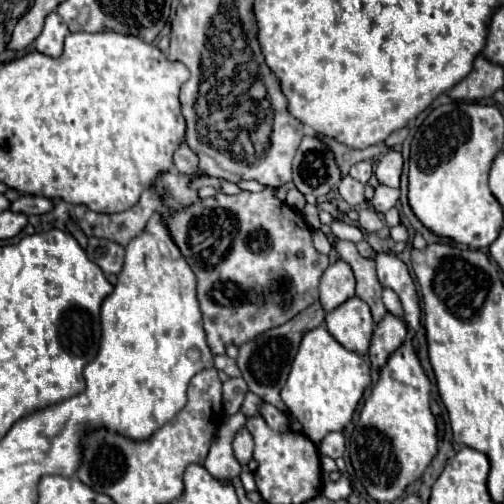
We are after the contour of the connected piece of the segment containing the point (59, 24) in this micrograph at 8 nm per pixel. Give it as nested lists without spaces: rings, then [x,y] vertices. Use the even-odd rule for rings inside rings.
[[[51,12],[51,14],[45,18],[43,32],[41,32],[39,38],[35,40],[37,52],[47,54],[47,56],[53,56],[53,58],[61,56],[61,52],[63,52],[63,40],[65,40],[67,34],[69,34],[69,28],[67,28],[67,24],[63,22],[63,18],[61,18],[57,12]]]

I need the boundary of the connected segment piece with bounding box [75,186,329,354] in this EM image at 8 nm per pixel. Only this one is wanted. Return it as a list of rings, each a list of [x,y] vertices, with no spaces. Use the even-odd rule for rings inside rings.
[[[153,186],[141,194],[141,200],[133,208],[119,214],[99,214],[89,210],[87,206],[75,206],[75,214],[87,238],[105,238],[121,246],[127,246],[133,238],[143,234],[145,224],[153,214],[161,216],[163,224],[169,230],[169,236],[197,276],[197,300],[203,312],[207,344],[213,354],[225,354],[227,344],[239,346],[255,338],[255,334],[261,334],[263,330],[289,322],[295,314],[303,312],[303,306],[311,306],[319,298],[319,280],[329,266],[329,258],[313,248],[311,230],[305,224],[305,218],[283,200],[279,200],[275,188],[267,186],[263,192],[257,194],[215,194],[181,210],[171,210],[169,206],[165,206],[161,200],[163,192],[163,186]]]

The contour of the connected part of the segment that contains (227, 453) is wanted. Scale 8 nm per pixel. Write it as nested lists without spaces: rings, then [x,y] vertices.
[[[237,412],[233,416],[227,416],[225,422],[221,424],[221,428],[211,444],[211,450],[207,454],[207,460],[203,464],[213,478],[225,480],[231,484],[231,480],[241,474],[241,464],[237,462],[231,444],[233,444],[235,434],[245,426],[245,420],[247,418]]]

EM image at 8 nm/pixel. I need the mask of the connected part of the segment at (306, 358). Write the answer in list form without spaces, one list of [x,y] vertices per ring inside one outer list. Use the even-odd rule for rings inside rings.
[[[325,326],[309,330],[291,364],[287,384],[281,390],[285,406],[303,424],[303,432],[319,444],[329,432],[341,432],[353,418],[353,412],[371,384],[371,368],[363,356],[343,348]]]

